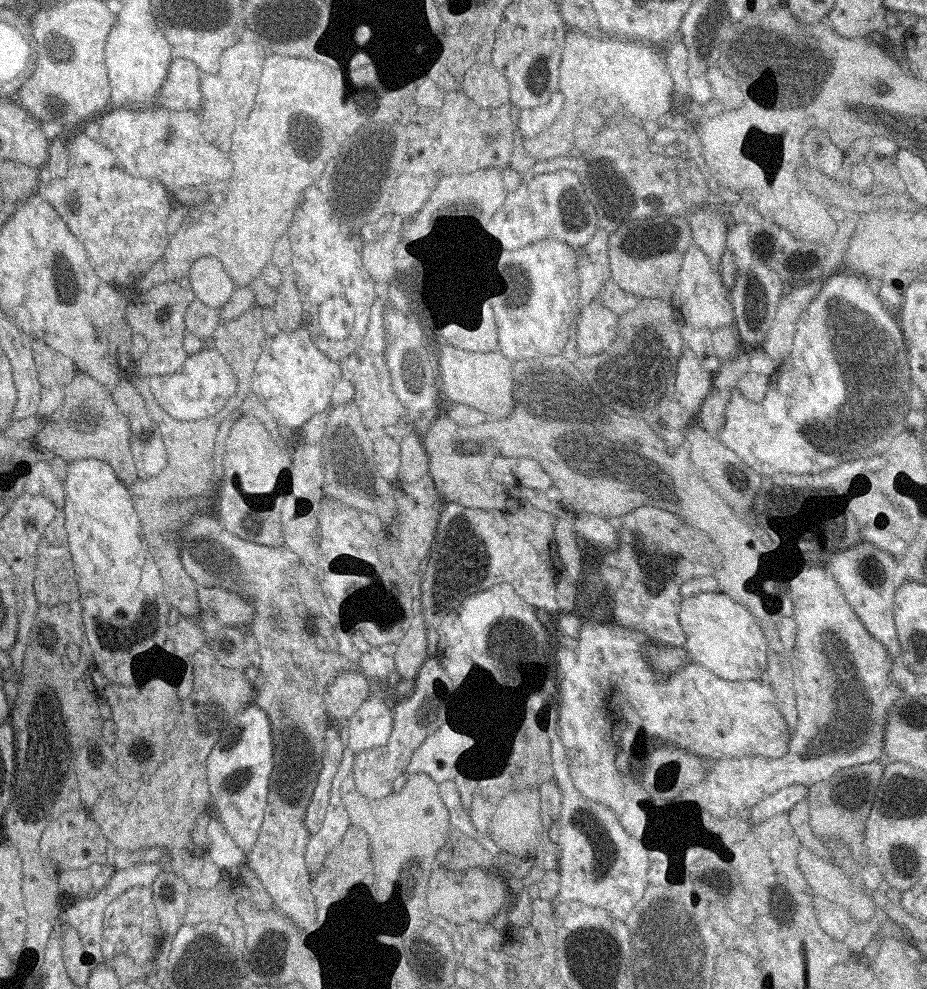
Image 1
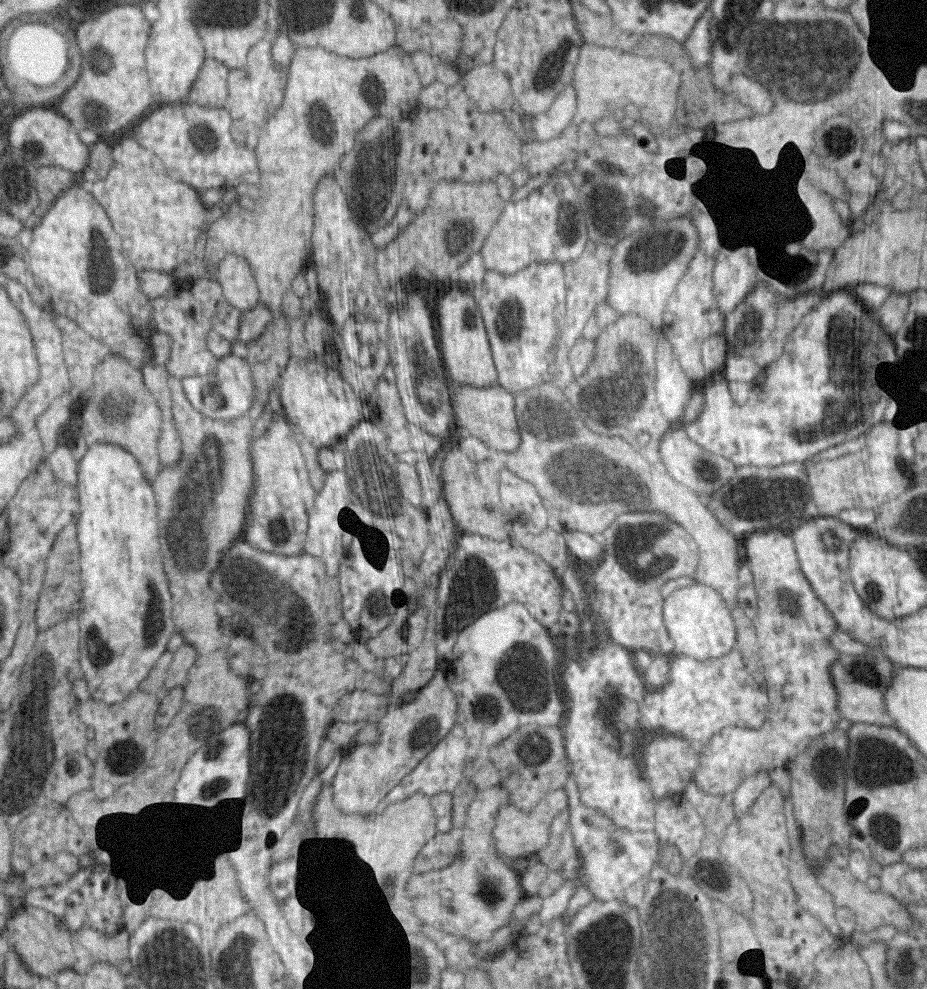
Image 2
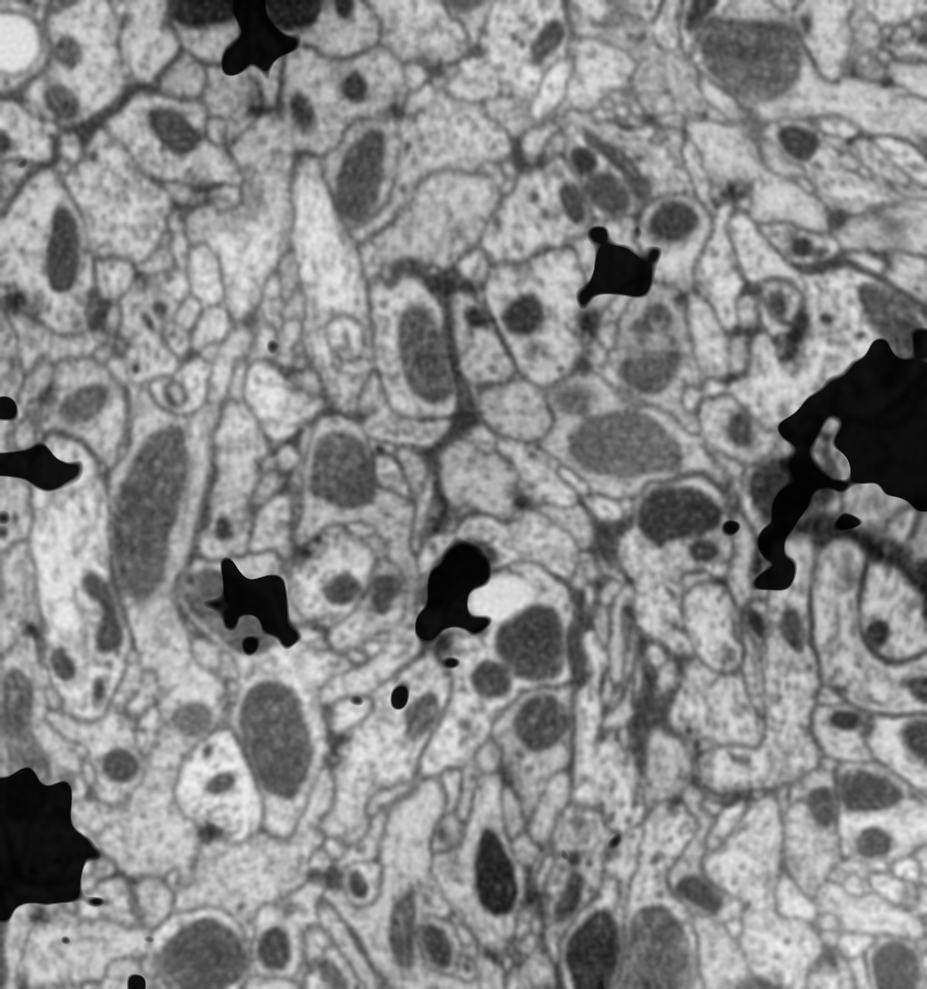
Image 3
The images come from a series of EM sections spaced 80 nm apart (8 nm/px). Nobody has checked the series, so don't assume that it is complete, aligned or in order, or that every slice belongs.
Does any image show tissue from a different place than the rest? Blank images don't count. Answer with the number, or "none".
none

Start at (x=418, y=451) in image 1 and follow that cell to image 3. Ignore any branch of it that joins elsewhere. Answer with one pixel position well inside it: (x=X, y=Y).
(x=415, y=463)

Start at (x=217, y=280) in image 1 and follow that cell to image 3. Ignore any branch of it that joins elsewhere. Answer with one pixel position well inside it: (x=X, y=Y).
(x=205, y=278)

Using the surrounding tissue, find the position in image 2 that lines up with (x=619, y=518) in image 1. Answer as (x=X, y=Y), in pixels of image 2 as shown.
(x=614, y=539)

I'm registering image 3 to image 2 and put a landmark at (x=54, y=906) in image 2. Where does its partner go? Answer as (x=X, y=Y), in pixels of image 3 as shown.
(x=75, y=916)

